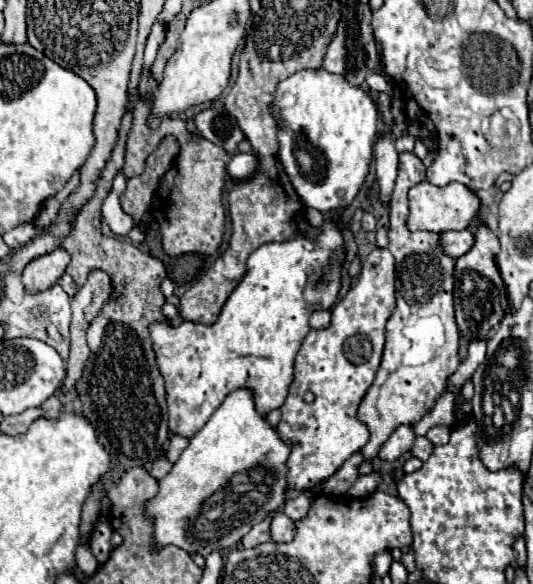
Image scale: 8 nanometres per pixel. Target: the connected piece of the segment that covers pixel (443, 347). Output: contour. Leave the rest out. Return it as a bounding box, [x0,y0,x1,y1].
[357,153,459,461]

